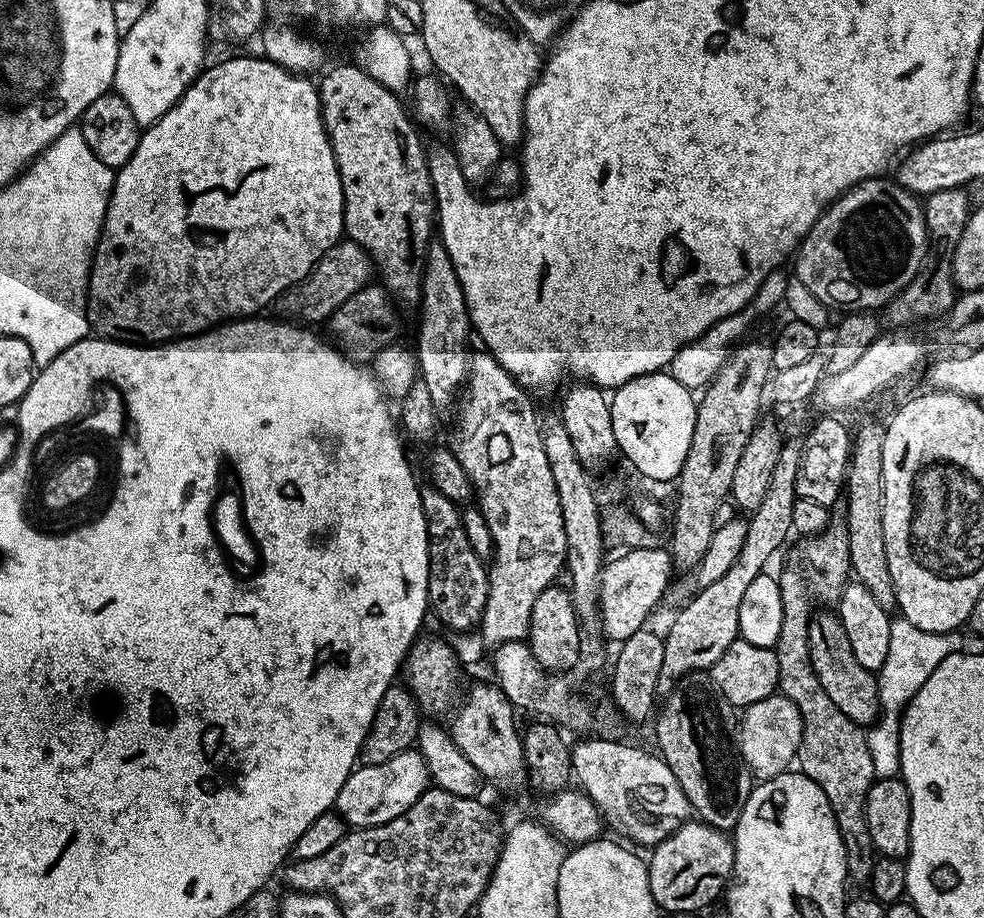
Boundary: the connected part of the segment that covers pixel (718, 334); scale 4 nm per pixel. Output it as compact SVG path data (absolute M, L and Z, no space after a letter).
M777 268L766 276L752 297L749 307L741 309L733 315L728 315L724 319L720 319L718 323L715 323L710 330L704 332L694 343L683 347L675 355L675 358L672 359L671 364L669 364L668 370L670 375L693 392L705 389L727 360L730 347L746 334L744 332L749 326L754 313L762 314L776 307L783 300L788 290L788 278L783 271L783 269Z

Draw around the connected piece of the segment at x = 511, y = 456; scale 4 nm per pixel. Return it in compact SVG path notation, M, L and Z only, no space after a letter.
M487 350L479 351L473 351L468 362L468 378L462 389L462 395L459 397L458 407L455 409L455 412L457 411L456 425L452 428L450 447L454 458L458 458L458 462L462 464L462 470L466 470L466 474L472 483L475 503L478 505L480 513L486 518L486 526L490 526L492 555L488 568L488 601L484 607L478 631L484 639L485 645L499 646L504 643L512 643L515 640L523 641L527 637L534 602L538 602L538 596L542 594L542 590L546 590L551 584L557 583L558 577L556 575L562 572L568 559L568 547L566 546L566 530L562 522L562 506L558 502L558 490L554 486L554 474L550 474L550 462L546 462L542 424L539 419L536 421L536 408L532 405L531 398L527 396L529 393L494 359L491 352Z

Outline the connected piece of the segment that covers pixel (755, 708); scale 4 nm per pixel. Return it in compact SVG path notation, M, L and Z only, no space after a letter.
M777 694L743 709L738 720L738 743L746 766L757 781L781 776L793 767L802 742L802 714L790 698Z

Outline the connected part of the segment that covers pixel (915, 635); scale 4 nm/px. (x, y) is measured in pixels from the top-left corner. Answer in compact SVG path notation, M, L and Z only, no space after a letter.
M897 617L896 619L892 620L891 628L890 628L890 645L889 645L889 653L886 654L886 661L881 666L880 671L877 672L877 684L879 686L879 702L880 702L880 715L877 717L877 721L875 724L871 725L865 736L867 738L867 749L870 750L871 761L874 765L874 772L876 774L877 779L893 779L899 775L900 770L900 718L903 706L908 704L909 701L912 700L914 694L921 689L921 686L924 682L926 682L926 678L930 678L930 674L937 669L937 666L944 658L949 656L952 653L961 652L963 651L964 644L962 644L961 633L959 631L955 632L932 632L926 630L920 630L918 626L914 626L913 623L906 622L904 617Z

